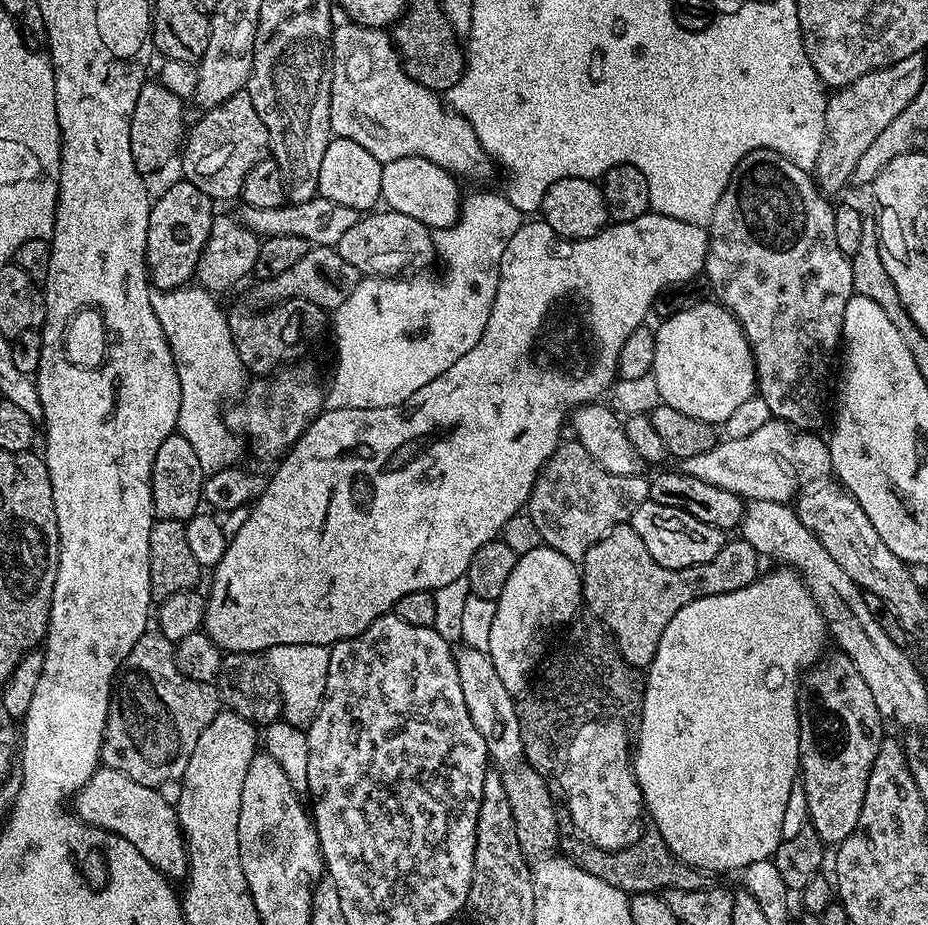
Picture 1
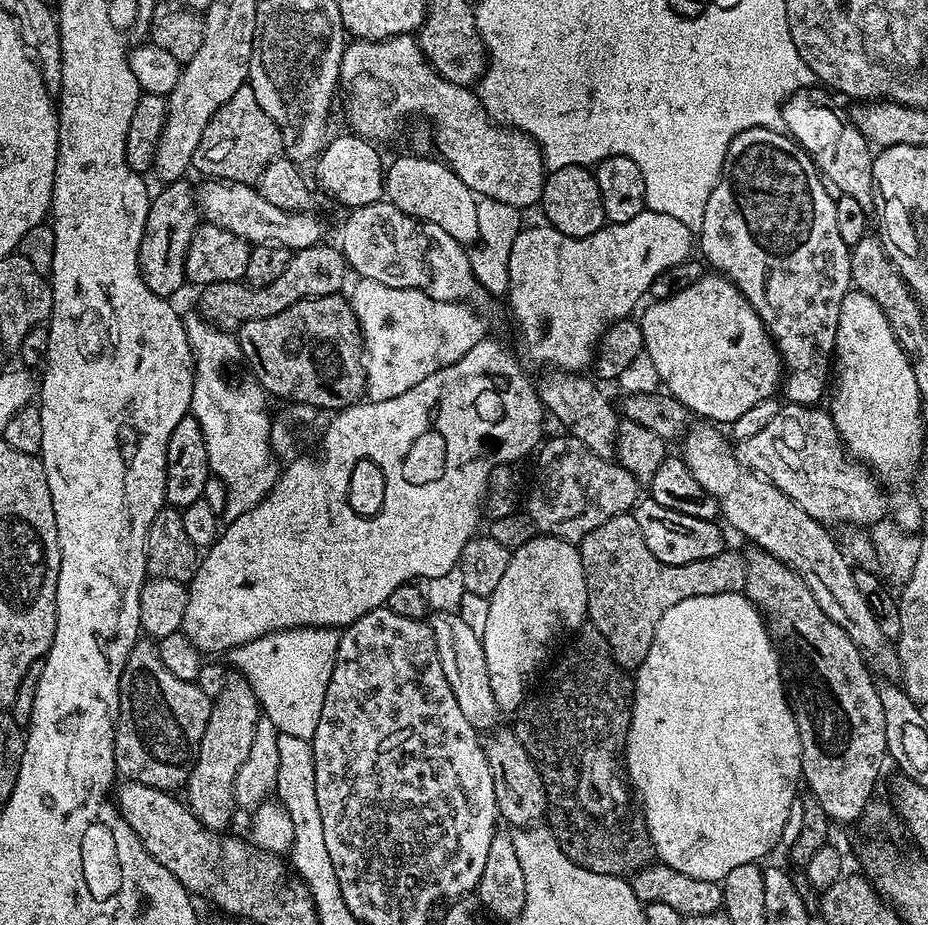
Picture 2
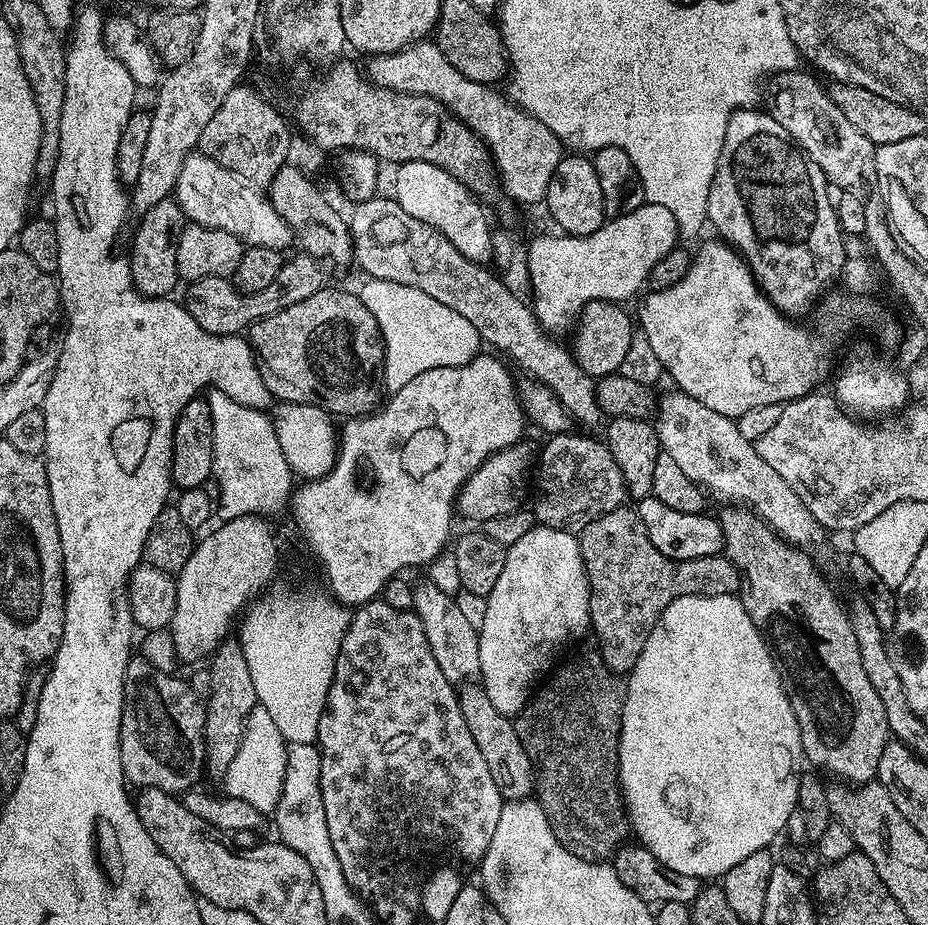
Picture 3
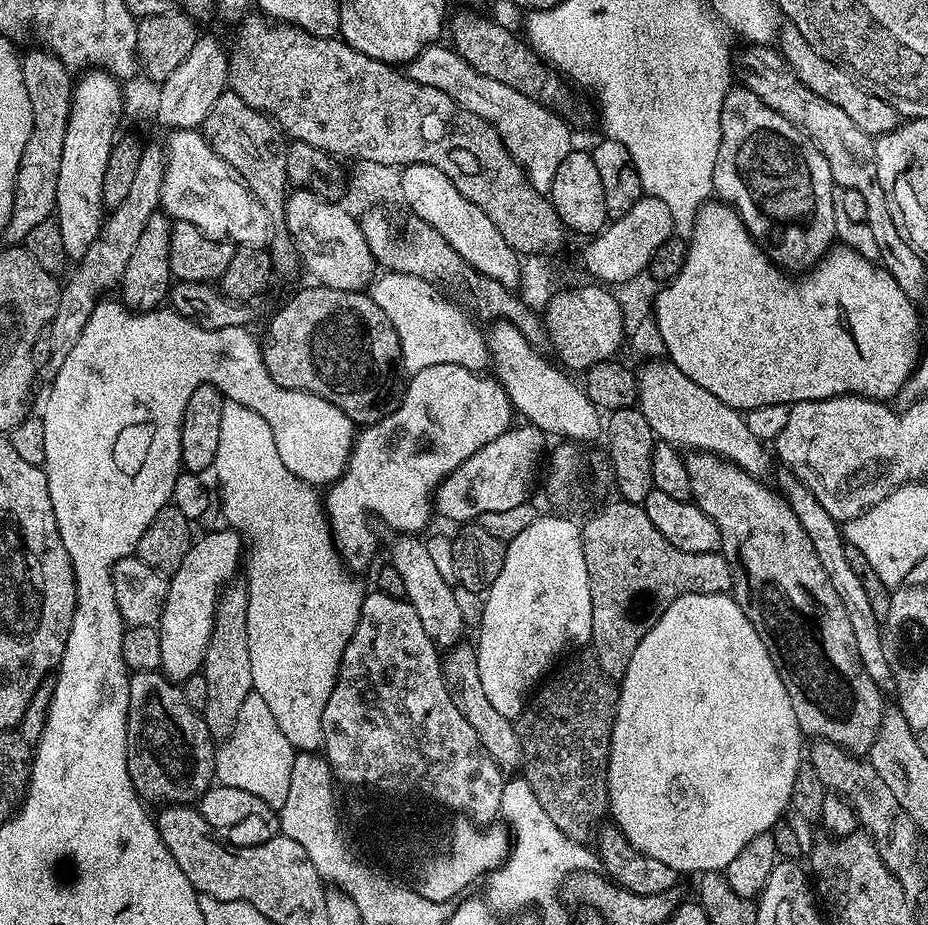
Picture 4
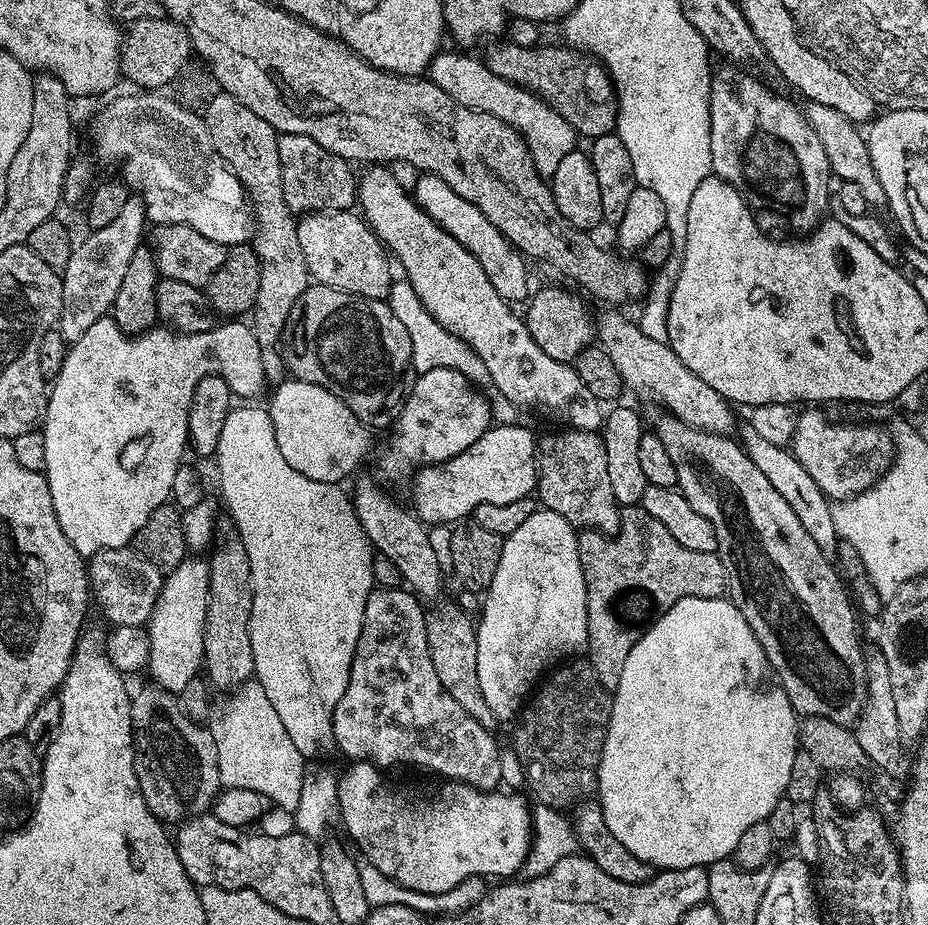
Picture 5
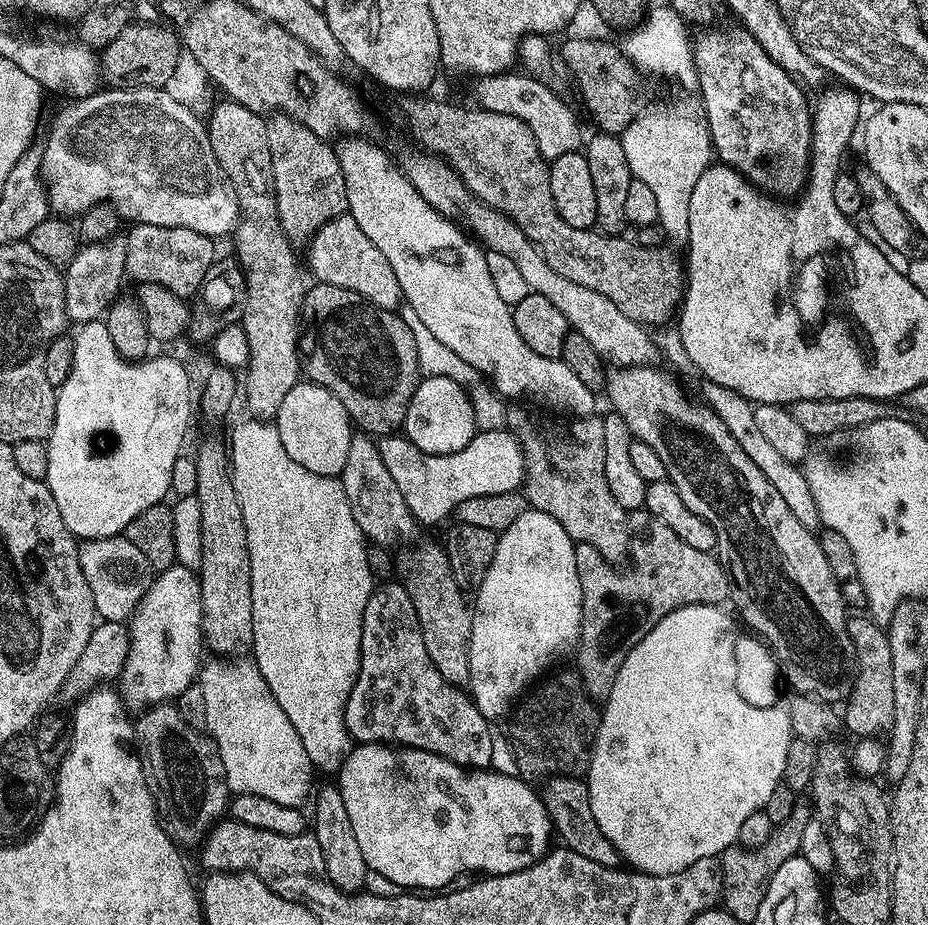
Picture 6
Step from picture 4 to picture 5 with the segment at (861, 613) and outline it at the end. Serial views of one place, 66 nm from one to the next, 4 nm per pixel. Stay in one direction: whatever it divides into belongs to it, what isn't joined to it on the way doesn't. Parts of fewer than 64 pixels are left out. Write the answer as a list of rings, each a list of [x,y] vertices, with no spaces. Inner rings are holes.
[[[751,422],[739,425],[738,436],[750,462],[754,462],[754,466],[758,466],[758,470],[762,470],[762,474],[766,474],[770,486],[774,486],[774,490],[778,490],[778,494],[782,494],[782,499],[790,506],[790,510],[794,510],[798,522],[802,522],[806,534],[810,534],[810,538],[814,538],[818,550],[822,550],[822,554],[829,558],[835,557],[838,537],[832,517],[832,504],[829,497],[825,496],[823,490],[818,486],[818,482],[814,482],[814,478],[810,478],[810,474],[806,474],[802,462],[798,462],[798,458],[791,450],[774,446],[774,442],[761,438]]]

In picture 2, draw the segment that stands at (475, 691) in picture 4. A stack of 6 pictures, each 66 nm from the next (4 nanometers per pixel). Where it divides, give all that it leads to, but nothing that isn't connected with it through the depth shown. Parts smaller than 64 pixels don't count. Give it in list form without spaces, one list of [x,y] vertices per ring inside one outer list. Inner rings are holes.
[[[497,731],[483,737],[486,762],[490,766],[490,774],[494,778],[494,794],[496,795],[496,811],[513,824],[513,829],[523,830],[539,825],[545,819],[548,810],[548,799],[542,778],[530,758],[526,754],[526,746],[518,742],[515,731]]]

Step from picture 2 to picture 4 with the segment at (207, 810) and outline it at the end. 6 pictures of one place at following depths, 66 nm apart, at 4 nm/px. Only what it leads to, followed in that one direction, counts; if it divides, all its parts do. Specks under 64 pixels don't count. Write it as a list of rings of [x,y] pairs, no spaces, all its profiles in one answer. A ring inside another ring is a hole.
[[[229,583],[220,593],[210,634],[210,646],[206,646],[202,669],[206,678],[206,702],[202,715],[216,742],[227,740],[228,735],[236,729],[238,710],[242,710],[242,702],[246,702],[246,698],[254,692],[250,674],[250,638],[246,638],[248,590],[243,583],[236,583]]]

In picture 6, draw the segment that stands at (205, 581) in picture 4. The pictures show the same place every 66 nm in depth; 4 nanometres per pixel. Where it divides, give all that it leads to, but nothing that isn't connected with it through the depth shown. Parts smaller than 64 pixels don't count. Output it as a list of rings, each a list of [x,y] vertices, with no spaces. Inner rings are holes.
[[[175,563],[153,579],[148,592],[140,600],[130,617],[128,629],[128,657],[118,677],[118,691],[129,709],[143,710],[154,704],[165,703],[193,687],[202,667],[202,590],[200,577],[191,568]]]

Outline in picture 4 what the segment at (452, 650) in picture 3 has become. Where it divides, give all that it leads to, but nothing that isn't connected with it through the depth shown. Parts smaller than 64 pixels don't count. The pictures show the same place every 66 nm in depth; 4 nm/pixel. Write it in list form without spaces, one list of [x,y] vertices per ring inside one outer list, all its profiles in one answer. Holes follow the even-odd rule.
[[[400,534],[395,537],[397,540],[392,544],[392,560],[390,567],[398,570],[402,582],[406,586],[404,599],[422,618],[422,630],[432,639],[437,649],[447,650],[456,647],[465,639],[466,629],[464,619],[454,603],[454,587],[444,577],[442,569],[436,565],[432,552],[420,541],[421,537],[416,534]]]

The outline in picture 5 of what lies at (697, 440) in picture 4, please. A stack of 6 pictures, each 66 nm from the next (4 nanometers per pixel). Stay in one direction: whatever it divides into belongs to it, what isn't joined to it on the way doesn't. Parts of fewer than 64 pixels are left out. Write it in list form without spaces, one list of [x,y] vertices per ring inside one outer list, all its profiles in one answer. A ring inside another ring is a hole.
[[[604,310],[600,318],[598,316],[598,344],[606,354],[610,354],[610,362],[618,370],[618,374],[624,379],[625,389],[637,392],[644,400],[657,400],[665,408],[669,417],[686,422],[692,428],[701,428],[712,435],[733,435],[738,420],[735,420],[731,403],[718,394],[712,386],[707,385],[698,374],[694,374],[680,358],[674,354],[668,343],[654,341],[642,332],[636,322],[627,320],[620,310]]]

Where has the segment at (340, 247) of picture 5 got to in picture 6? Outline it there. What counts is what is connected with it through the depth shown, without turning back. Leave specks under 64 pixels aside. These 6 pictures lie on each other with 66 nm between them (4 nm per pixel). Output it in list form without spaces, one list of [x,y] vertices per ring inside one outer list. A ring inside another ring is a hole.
[[[351,214],[339,216],[322,225],[312,236],[306,251],[308,251],[307,265],[309,262],[313,274],[316,275],[315,279],[319,283],[342,286],[351,295],[367,302],[373,308],[396,310],[401,307],[402,297],[398,278],[394,278],[394,270],[390,266],[390,262],[386,262],[386,254],[382,254],[382,250],[378,250],[378,246],[374,246],[374,242],[370,242],[370,238],[366,238],[366,234],[362,234],[362,226],[358,226],[358,222],[354,222]]]

